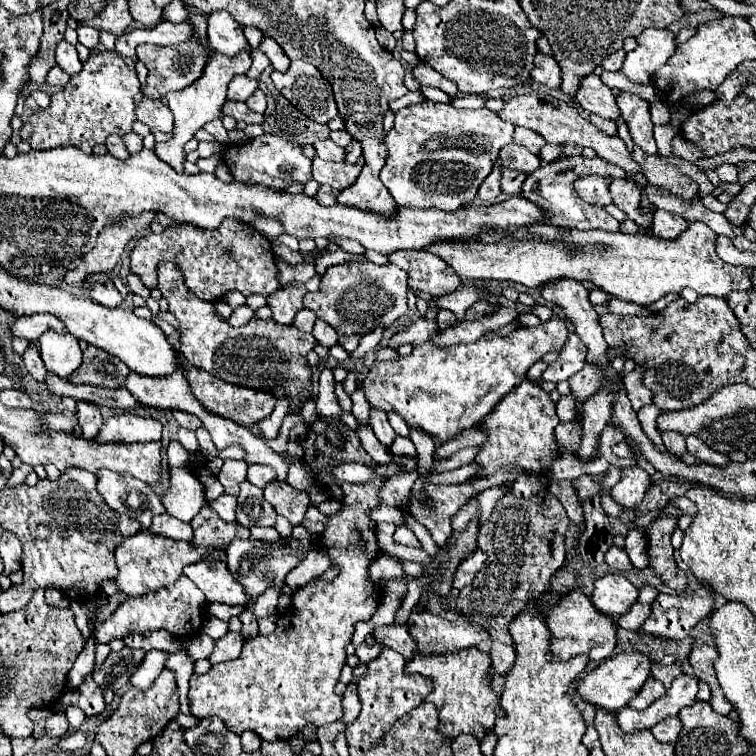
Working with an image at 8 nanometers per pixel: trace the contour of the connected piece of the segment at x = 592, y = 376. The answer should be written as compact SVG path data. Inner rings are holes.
M586 363L582 371L578 371L574 377L568 379L568 385L576 397L576 421L582 419L582 403L586 403L586 399L590 399L590 395L594 395L594 391L598 391L598 381L602 379L600 375L600 367L596 363Z

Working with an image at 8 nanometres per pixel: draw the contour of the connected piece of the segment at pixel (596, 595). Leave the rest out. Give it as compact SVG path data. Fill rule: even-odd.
M608 573L594 581L592 603L608 617L622 617L638 597L638 589L620 573Z

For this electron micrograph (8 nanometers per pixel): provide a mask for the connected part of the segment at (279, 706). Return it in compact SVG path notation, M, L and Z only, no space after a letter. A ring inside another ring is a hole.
M374 477L364 485L338 483L344 491L344 507L340 513L330 515L326 521L326 531L318 537L316 547L324 551L334 565L340 565L340 573L334 581L310 581L308 585L292 593L292 611L296 617L278 615L274 633L260 639L244 639L242 651L236 659L214 665L206 675L192 675L188 705L190 713L196 717L218 715L230 731L242 735L244 731L254 731L262 741L288 741L294 735L302 733L306 725L322 727L334 723L342 717L342 699L334 693L342 665L346 663L346 645L352 639L354 625L358 621L368 621L378 607L380 591L374 591L374 585L368 581L368 565L378 557L376 541L376 523L368 519L368 511L380 503L378 489L386 479Z

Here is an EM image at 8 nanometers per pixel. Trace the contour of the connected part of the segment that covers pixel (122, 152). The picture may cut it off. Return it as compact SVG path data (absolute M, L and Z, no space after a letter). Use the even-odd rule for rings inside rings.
M110 135L110 137L106 137L106 147L108 147L108 153L112 153L114 157L118 157L118 159L122 159L122 161L130 157L130 153L126 151L126 145L124 145L124 141L122 141L120 135Z

